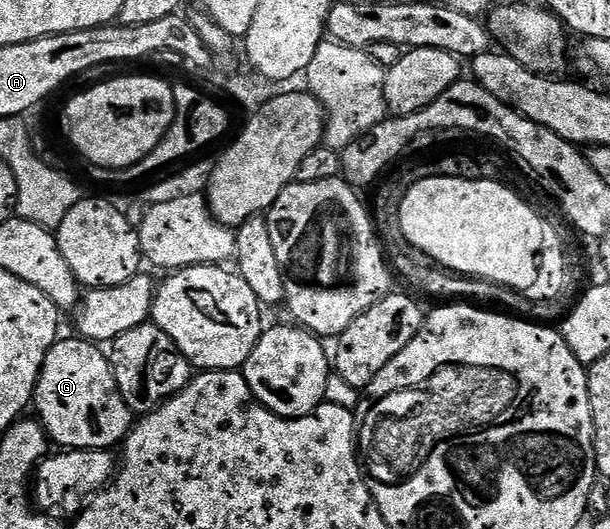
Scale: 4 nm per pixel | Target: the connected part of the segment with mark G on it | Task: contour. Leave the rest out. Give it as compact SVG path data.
M72 335L73 337L62 336L55 344L53 344L47 351L47 359L43 359L43 367L41 368L41 374L37 380L37 389L33 393L33 400L31 402L32 408L37 408L35 413L36 420L40 421L41 425L45 429L45 434L49 437L50 442L54 446L64 447L65 449L107 449L112 450L113 445L120 446L124 442L125 438L128 437L133 426L135 424L135 415L127 407L127 403L123 399L123 395L119 391L117 386L117 380L113 374L113 366L110 358L107 356L100 344L92 341L86 341L84 337L80 335Z

